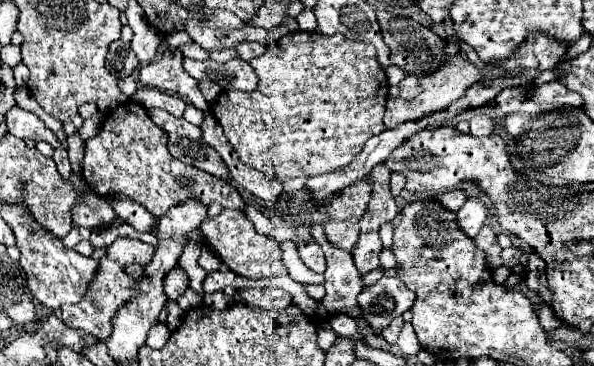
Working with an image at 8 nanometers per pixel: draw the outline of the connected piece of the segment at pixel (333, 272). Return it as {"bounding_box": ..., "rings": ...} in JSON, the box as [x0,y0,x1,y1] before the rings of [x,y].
{"bounding_box":[311,226,363,318],"rings":[[[311,226],[313,240],[323,248],[327,258],[327,270],[325,270],[325,298],[321,304],[325,306],[327,314],[347,314],[351,318],[363,318],[359,304],[357,304],[357,288],[363,290],[361,276],[357,274],[357,268],[353,264],[353,256],[347,250],[339,250],[337,246],[331,246],[327,242],[323,226]]]}

